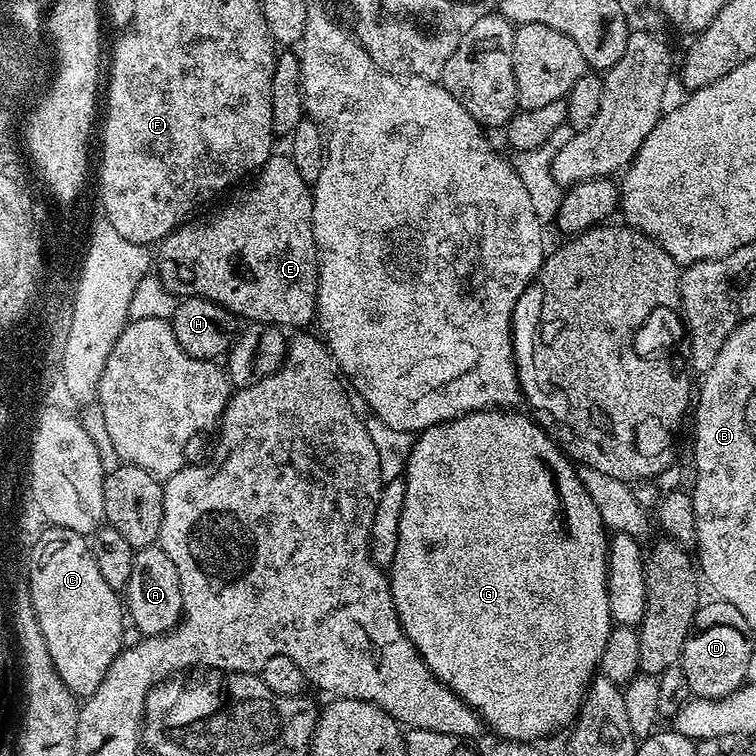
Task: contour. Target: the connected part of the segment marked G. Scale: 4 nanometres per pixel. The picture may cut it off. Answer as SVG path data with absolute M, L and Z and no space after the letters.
M514 410L468 412L456 420L430 426L415 437L415 445L402 475L405 501L398 522L397 553L390 567L390 583L396 617L400 619L406 638L410 638L432 675L469 704L485 725L497 732L500 740L540 742L543 736L559 728L567 729L579 716L580 703L600 667L602 650L606 650L606 642L612 633L614 625L608 601L610 536L602 522L602 514L598 514L598 506L594 506L594 498L590 498L582 486L573 461L539 424L527 415L517 414Z

